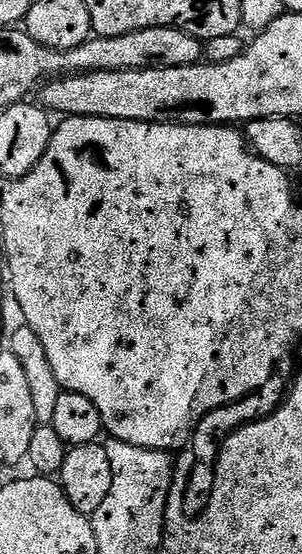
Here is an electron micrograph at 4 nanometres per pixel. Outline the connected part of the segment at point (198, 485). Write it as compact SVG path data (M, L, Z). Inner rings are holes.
M275 378L268 385L264 385L262 390L253 391L251 395L245 395L240 401L224 405L212 413L203 417L197 429L194 431L192 440L192 452L194 451L194 472L191 470L188 475L188 490L186 492L186 510L190 513L201 513L205 511L208 501L212 497L214 488L214 466L218 460L218 449L220 440L231 435L236 429L240 429L246 423L255 423L258 419L268 417L278 408L282 402L286 391L286 383Z

